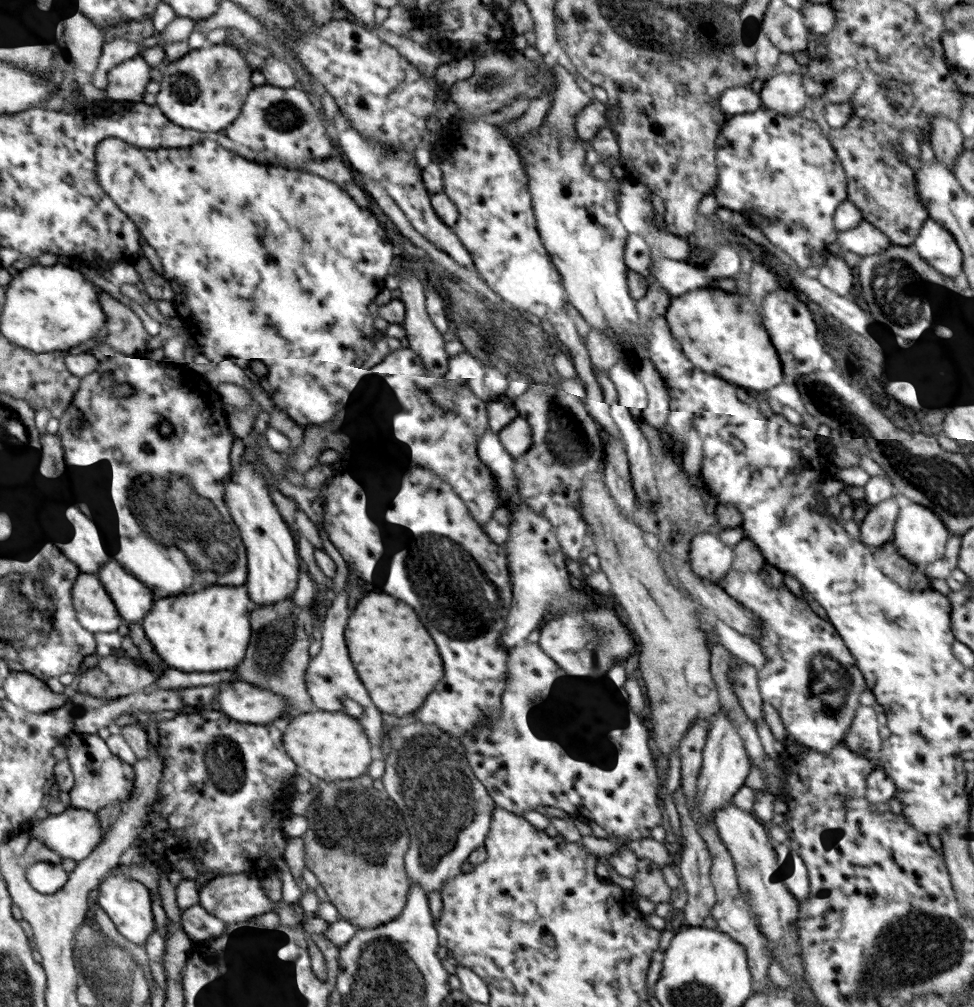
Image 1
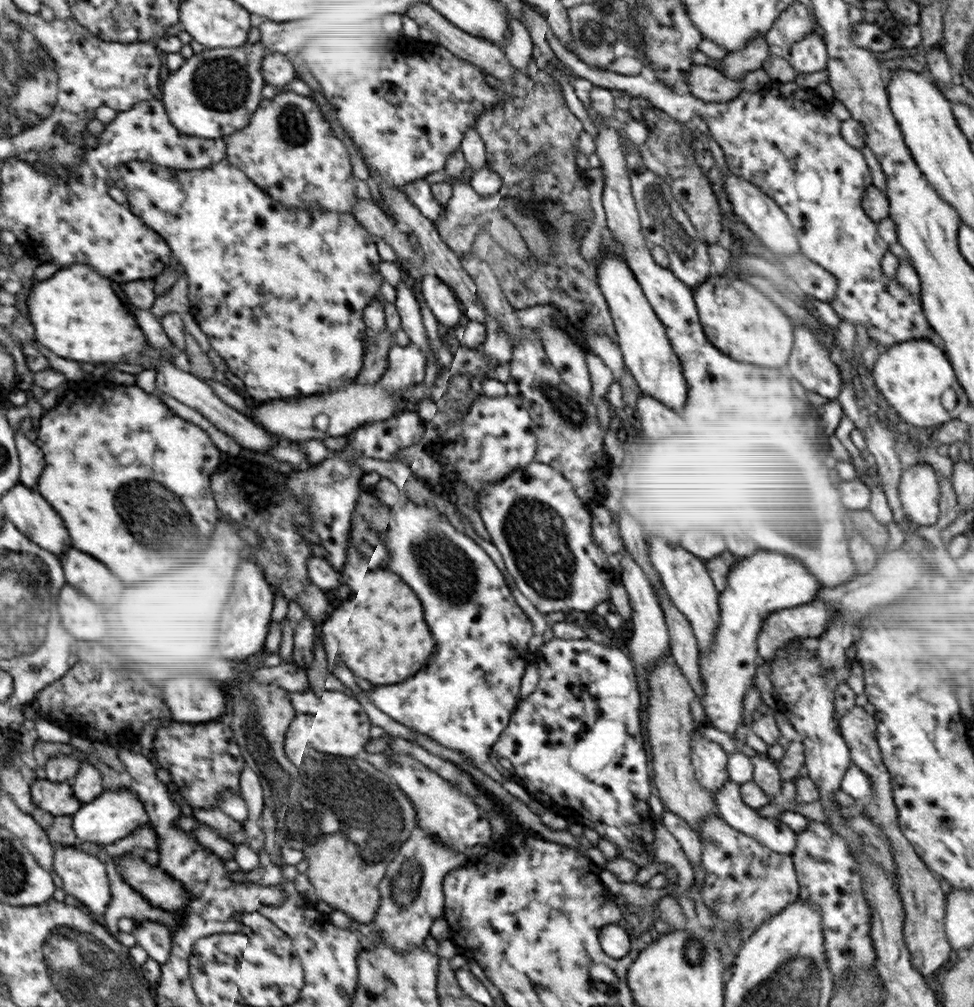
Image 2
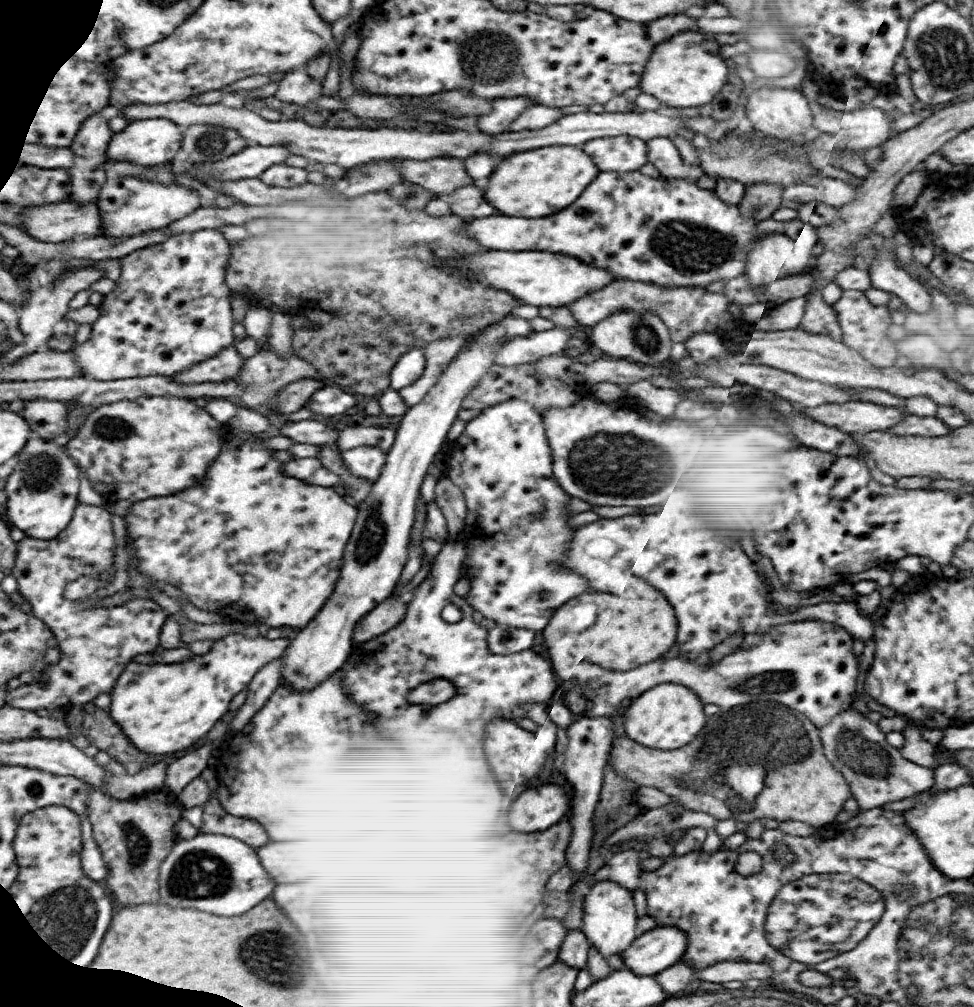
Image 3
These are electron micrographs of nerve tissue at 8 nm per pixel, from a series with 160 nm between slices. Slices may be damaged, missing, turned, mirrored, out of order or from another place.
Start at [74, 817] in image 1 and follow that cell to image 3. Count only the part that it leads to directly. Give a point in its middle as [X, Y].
[610, 921]

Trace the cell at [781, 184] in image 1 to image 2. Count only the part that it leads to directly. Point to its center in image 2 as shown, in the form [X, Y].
[786, 142]

